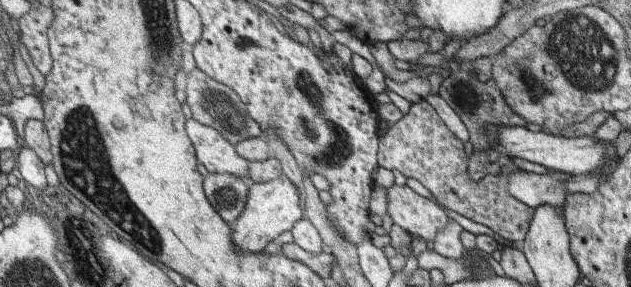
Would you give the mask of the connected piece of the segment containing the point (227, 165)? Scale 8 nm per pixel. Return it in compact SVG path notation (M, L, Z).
M187 117L186 135L195 147L199 163L208 173L229 173L233 176L247 176L250 173L251 163L239 157L234 145L218 130Z

